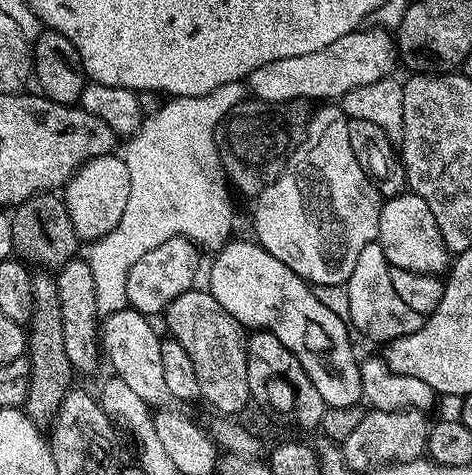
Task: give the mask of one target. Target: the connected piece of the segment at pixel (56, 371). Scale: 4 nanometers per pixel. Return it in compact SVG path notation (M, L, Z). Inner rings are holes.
M49 272L33 274L33 311L27 324L27 357L31 376L29 391L24 404L26 416L38 428L45 428L52 423L59 412L59 404L74 385L75 371L67 358L66 345L63 342L63 315L59 302L59 288L56 277Z

